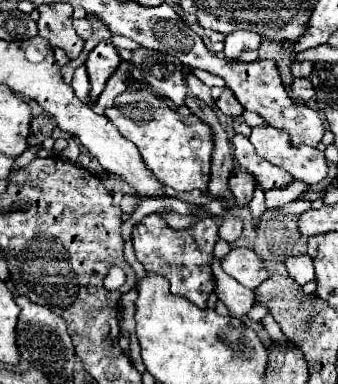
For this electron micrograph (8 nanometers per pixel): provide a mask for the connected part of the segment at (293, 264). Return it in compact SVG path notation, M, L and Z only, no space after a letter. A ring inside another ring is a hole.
M301 255L301 257L287 257L285 259L285 267L289 271L289 275L299 283L305 285L307 281L311 281L315 277L315 269L313 269L313 259L309 255Z

